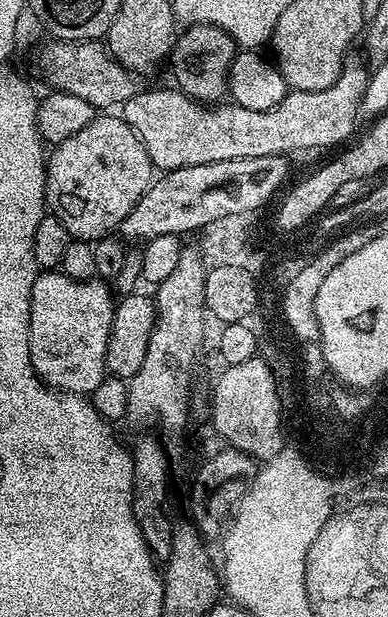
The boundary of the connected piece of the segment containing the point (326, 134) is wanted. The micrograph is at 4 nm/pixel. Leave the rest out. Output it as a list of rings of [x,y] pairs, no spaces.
[[[350,51],[345,54],[345,61],[341,64],[339,71],[339,79],[335,79],[335,83],[331,83],[331,87],[323,87],[323,91],[299,91],[298,89],[286,92],[285,98],[281,100],[275,107],[271,107],[267,111],[250,111],[248,107],[236,103],[217,103],[210,107],[208,104],[192,101],[187,94],[181,92],[176,87],[170,89],[153,89],[150,93],[138,91],[131,99],[127,99],[125,105],[120,106],[120,116],[135,131],[135,135],[143,143],[143,147],[147,151],[147,155],[151,159],[154,170],[168,171],[171,169],[182,169],[183,167],[191,167],[192,165],[202,165],[203,163],[219,163],[220,161],[230,161],[231,159],[255,159],[256,157],[282,157],[284,155],[293,155],[296,149],[325,149],[328,145],[337,145],[340,141],[348,142],[349,136],[353,133],[353,128],[359,124],[359,111],[361,100],[367,91],[371,69],[356,51]]]

